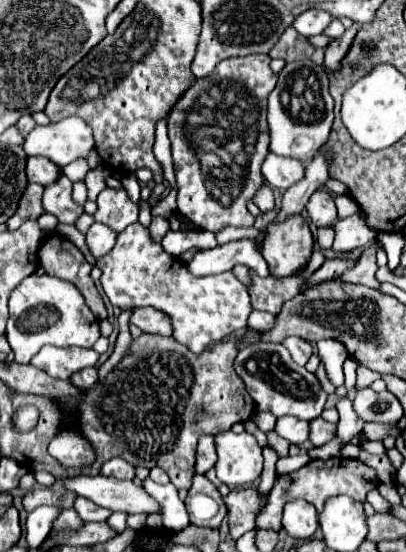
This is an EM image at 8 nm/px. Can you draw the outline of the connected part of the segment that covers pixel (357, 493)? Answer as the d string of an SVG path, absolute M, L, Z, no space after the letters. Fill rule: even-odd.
M312 459L302 469L288 473L288 475L280 475L276 479L274 489L268 495L268 503L266 503L264 511L260 513L260 517L256 519L256 523L258 525L280 525L282 507L284 507L286 501L292 501L292 499L306 499L308 503L312 503L316 507L316 511L322 511L324 501L330 495L348 495L356 501L364 501L366 493L370 489L374 489L376 485L378 485L378 479L376 479L374 469L366 467L358 459L330 459L330 461Z

